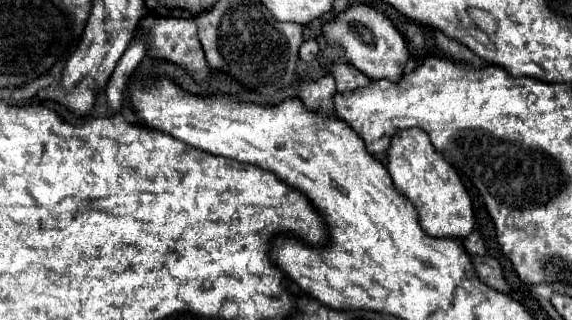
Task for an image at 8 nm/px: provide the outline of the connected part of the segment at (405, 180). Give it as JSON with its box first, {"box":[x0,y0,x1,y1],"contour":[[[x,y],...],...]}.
{"box":[388,129,474,239],"contour":[[[406,129],[394,135],[388,149],[388,171],[398,191],[414,203],[420,215],[420,225],[428,235],[454,239],[470,235],[474,227],[474,211],[468,191],[462,185],[456,169],[432,147],[424,131]]]}

